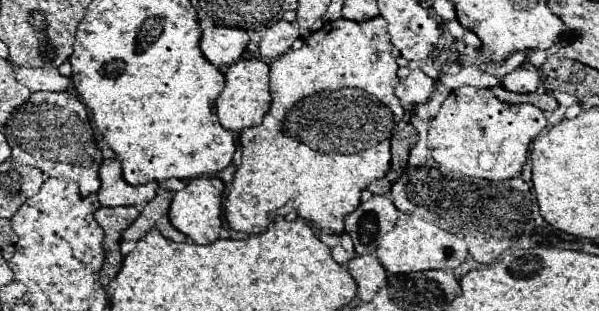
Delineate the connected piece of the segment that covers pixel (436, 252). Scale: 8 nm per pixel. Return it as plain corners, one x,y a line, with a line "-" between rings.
398,213
396,225
382,235
376,255
382,261
382,265
392,273
414,269
454,269
466,261
468,247
456,233
444,231
418,215

